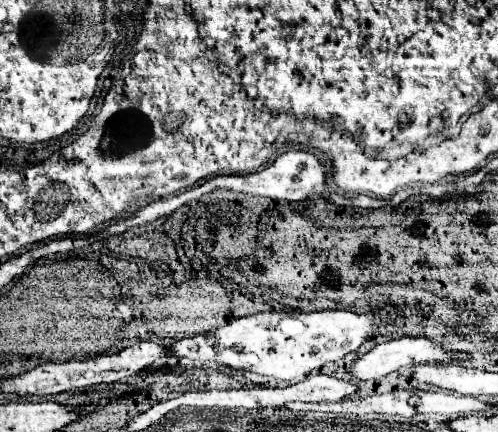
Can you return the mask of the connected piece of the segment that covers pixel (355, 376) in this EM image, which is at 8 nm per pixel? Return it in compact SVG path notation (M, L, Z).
M398 338L398 340L388 340L388 342L382 342L378 346L374 346L370 352L366 352L362 358L358 358L350 370L350 378L352 380L376 380L376 378L382 378L382 376L388 376L390 372L398 370L398 368L404 368L404 366L416 366L416 364L430 364L430 362L446 362L446 364L452 364L452 362L460 362L460 360L466 360L470 358L468 354L460 352L460 354L454 354L454 352L446 352L442 350L440 346L428 342L428 338Z

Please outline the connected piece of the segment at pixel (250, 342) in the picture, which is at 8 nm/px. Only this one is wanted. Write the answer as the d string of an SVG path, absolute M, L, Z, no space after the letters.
M322 310L310 314L266 312L242 316L226 326L220 326L208 334L182 338L174 342L168 352L176 358L190 358L202 362L218 362L232 370L248 370L276 380L292 382L298 376L306 376L312 370L320 370L326 362L340 360L358 346L370 334L376 312L356 314L350 310Z

